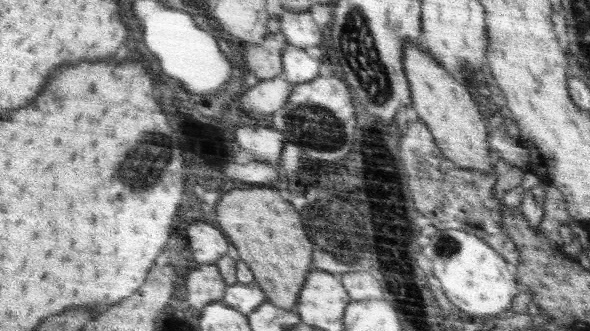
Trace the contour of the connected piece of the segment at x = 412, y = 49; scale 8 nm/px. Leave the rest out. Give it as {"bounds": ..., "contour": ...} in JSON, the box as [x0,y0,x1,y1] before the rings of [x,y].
{"bounds":[404,45,492,173],"contour":[[[408,45],[404,49],[404,68],[411,86],[411,99],[414,100],[411,105],[428,126],[443,154],[458,167],[486,173],[492,165],[486,141],[488,131],[480,121],[478,105],[472,101],[466,85],[458,83],[454,73],[423,52],[420,45]]]}

